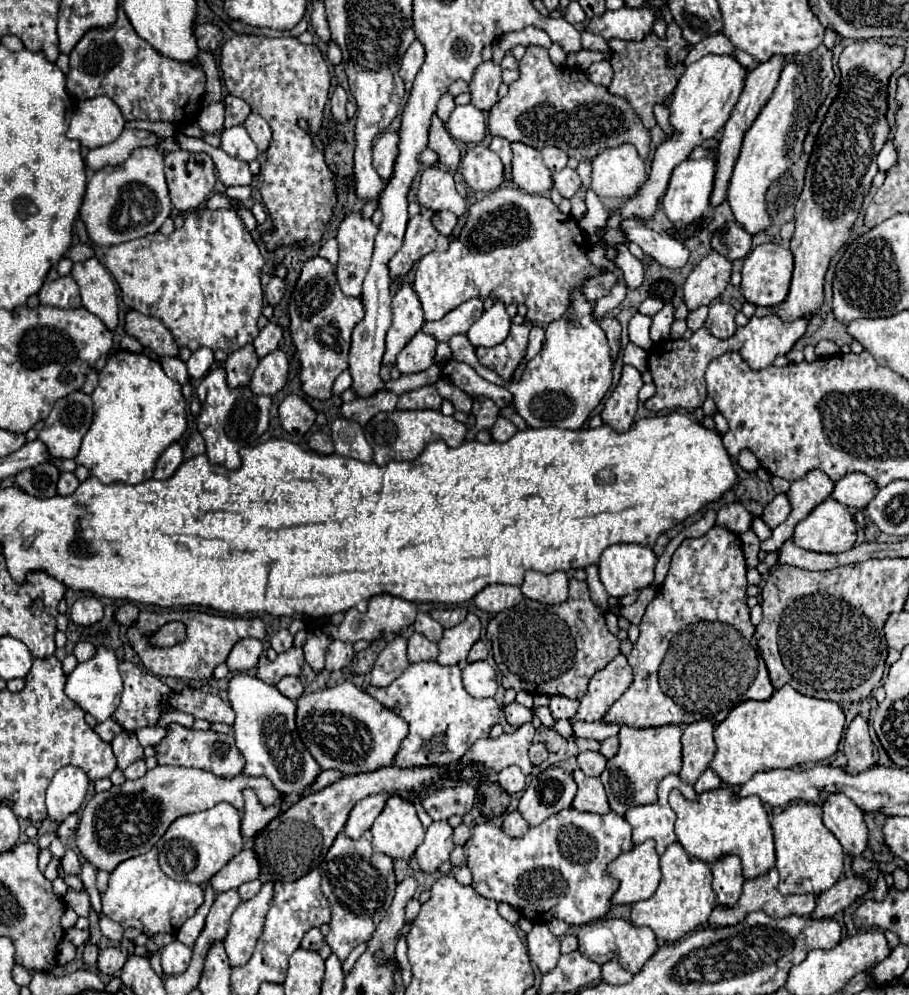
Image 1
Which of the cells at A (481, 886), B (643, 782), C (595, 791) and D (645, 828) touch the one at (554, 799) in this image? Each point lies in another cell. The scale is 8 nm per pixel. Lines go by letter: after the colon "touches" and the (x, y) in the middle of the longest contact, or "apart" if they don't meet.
A: touches (550, 816)
B: apart
C: touches (576, 790)
D: apart

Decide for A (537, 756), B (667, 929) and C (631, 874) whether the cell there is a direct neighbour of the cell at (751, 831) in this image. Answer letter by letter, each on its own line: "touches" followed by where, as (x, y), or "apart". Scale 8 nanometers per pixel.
A: apart
B: touches (690, 854)
C: apart

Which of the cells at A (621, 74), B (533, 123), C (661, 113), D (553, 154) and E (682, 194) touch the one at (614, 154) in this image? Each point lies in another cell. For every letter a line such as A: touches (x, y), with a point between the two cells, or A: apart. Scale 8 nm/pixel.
A: apart
B: touches (620, 144)
C: apart
D: apart
E: apart

